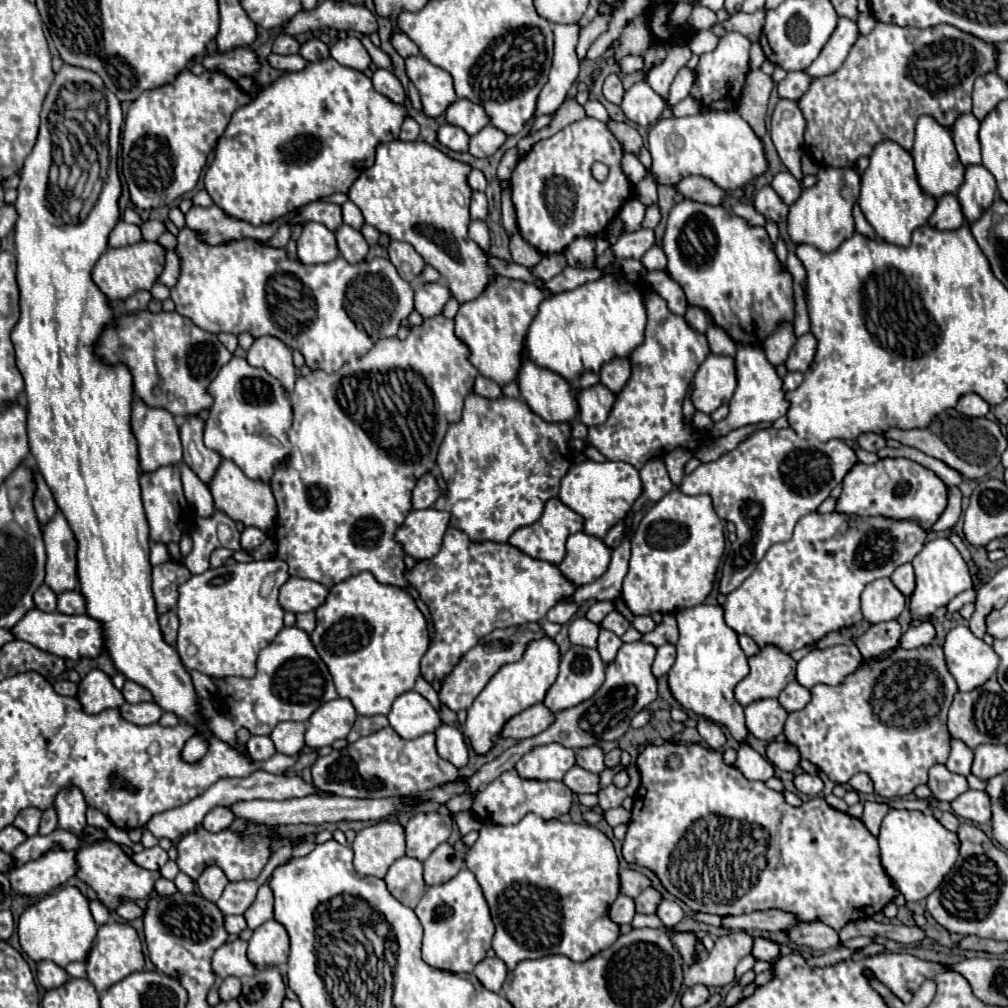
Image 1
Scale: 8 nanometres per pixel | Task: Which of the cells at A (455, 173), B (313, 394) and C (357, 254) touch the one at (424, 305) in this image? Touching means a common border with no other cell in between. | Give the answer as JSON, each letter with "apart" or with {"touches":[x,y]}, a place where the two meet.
{"A":{"touches":[447,287]},"B":{"touches":[432,316]},"C":"apart"}

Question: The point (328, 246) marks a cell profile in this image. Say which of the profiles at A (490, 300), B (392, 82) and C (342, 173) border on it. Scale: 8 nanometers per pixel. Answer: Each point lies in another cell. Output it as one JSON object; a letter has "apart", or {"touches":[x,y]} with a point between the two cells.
{"A":"apart","B":"apart","C":"apart"}

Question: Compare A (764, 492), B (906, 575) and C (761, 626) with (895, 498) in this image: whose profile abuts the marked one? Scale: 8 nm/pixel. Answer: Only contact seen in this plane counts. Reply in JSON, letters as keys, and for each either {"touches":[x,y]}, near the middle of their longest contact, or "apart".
{"A":{"touches":[847,471]},"B":"apart","C":{"touches":[889,518]}}

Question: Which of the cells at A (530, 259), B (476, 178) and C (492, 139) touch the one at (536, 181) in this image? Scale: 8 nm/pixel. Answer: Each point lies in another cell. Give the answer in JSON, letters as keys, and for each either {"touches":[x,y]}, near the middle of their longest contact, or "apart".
{"A":{"touches":[529,242]},"B":"apart","C":"apart"}

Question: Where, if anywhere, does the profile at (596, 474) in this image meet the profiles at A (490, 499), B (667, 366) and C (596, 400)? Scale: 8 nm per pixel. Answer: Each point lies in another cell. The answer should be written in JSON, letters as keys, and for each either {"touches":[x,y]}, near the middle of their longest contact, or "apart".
{"A":{"touches":[562,478]},"B":{"touches":[624,462]},"C":"apart"}

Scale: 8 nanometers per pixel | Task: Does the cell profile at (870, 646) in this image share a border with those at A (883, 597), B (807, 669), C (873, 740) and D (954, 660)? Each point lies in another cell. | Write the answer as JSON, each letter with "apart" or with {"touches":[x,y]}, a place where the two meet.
{"A":{"touches":[883,621]},"B":{"touches":[859,650]},"C":{"touches":[886,653]},"D":"apart"}

